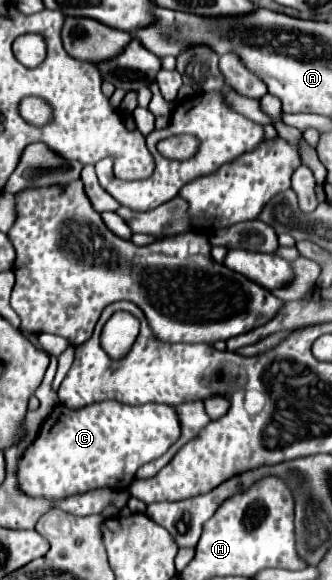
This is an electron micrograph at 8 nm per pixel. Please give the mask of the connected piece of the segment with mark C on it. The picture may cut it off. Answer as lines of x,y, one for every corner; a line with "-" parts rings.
118,401
92,403
82,409
58,405
18,463
18,489
30,497
46,499
64,499
100,487
126,490
138,467
164,455
178,437
180,421
170,405
134,407

